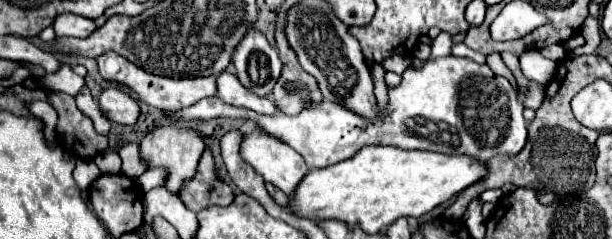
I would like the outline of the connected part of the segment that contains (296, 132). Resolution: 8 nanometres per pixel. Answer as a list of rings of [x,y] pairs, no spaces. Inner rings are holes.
[[[448,56],[428,60],[420,68],[408,68],[402,74],[402,82],[388,88],[386,110],[378,108],[378,118],[374,120],[362,118],[350,108],[328,100],[306,104],[306,108],[296,116],[286,116],[280,112],[276,116],[258,116],[252,110],[228,106],[216,96],[200,100],[190,108],[172,114],[172,118],[252,118],[258,120],[262,128],[272,132],[272,136],[294,148],[306,160],[308,168],[326,168],[352,158],[368,144],[388,144],[404,150],[432,150],[442,154],[466,154],[484,162],[496,154],[512,156],[524,148],[528,136],[528,124],[522,110],[524,106],[518,102],[516,90],[506,78],[496,76],[488,64]]]

